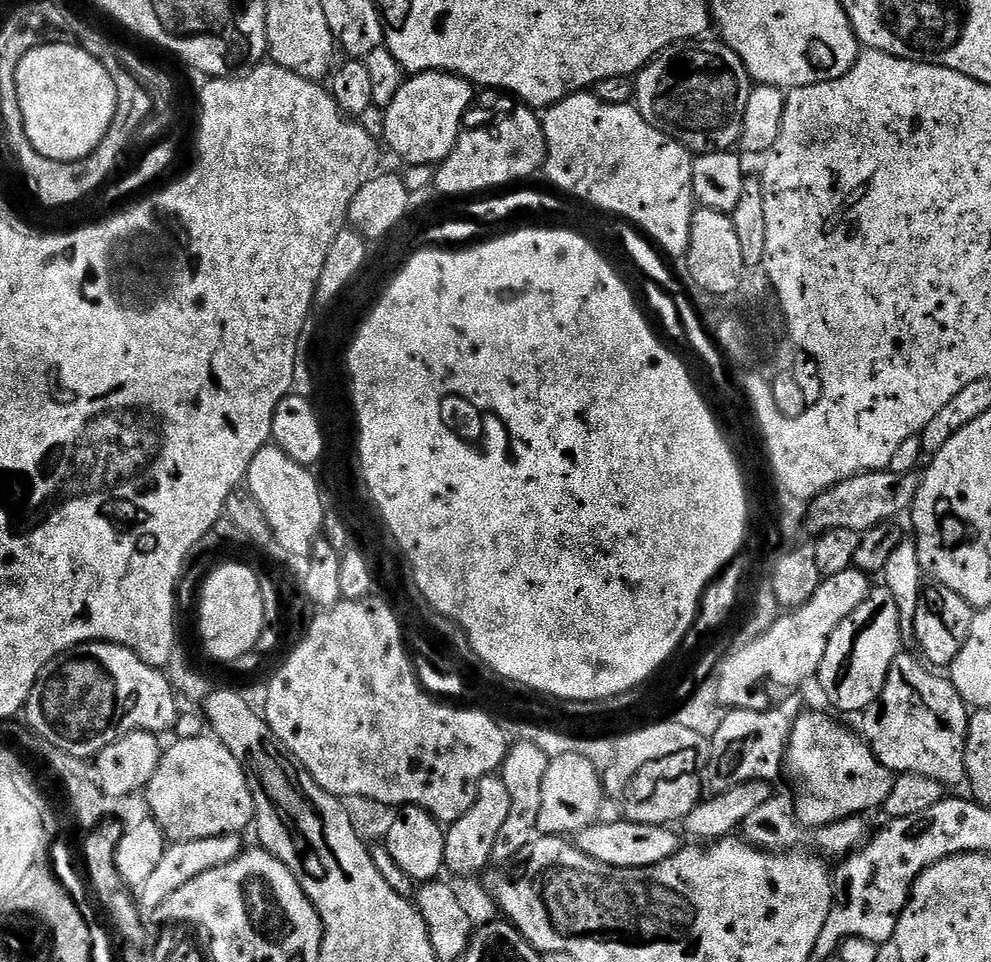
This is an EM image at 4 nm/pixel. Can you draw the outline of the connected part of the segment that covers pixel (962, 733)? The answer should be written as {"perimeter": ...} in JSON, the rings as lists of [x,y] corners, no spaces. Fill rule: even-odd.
{"perimeter":[[[904,650],[892,663],[878,703],[865,708],[862,713],[863,739],[868,741],[868,747],[872,749],[880,765],[893,774],[922,774],[922,778],[934,778],[934,782],[945,786],[963,785],[968,779],[966,746],[970,706],[960,697],[947,675],[933,670],[919,655],[916,656],[911,656],[908,650]]]}

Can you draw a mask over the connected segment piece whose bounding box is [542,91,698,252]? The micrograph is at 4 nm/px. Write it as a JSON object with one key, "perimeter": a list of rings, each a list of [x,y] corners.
{"perimeter":[[[587,91],[578,92],[575,96],[568,96],[564,100],[559,100],[557,104],[553,104],[551,108],[543,113],[542,123],[548,132],[549,144],[552,147],[552,156],[549,161],[548,171],[552,174],[552,179],[563,184],[564,188],[571,189],[572,192],[579,193],[581,196],[588,196],[588,199],[594,200],[597,204],[605,204],[609,208],[615,208],[620,212],[627,212],[636,220],[640,220],[648,231],[655,232],[656,236],[667,244],[674,252],[683,252],[685,244],[688,243],[688,223],[691,222],[692,216],[697,210],[696,194],[692,189],[692,161],[693,153],[685,148],[683,144],[679,144],[674,138],[667,136],[662,130],[658,130],[654,126],[650,126],[650,122],[646,122],[646,118],[642,118],[642,114],[636,108],[635,103],[631,104],[607,104],[602,102],[595,94],[589,94]]]}

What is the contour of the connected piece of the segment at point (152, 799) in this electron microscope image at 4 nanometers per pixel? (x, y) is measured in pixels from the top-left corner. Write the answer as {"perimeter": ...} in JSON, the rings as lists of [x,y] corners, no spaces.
{"perimeter":[[[208,734],[177,739],[175,743],[161,755],[158,770],[146,789],[151,819],[172,842],[243,833],[256,815],[256,797],[240,760],[230,754],[225,744]]]}

